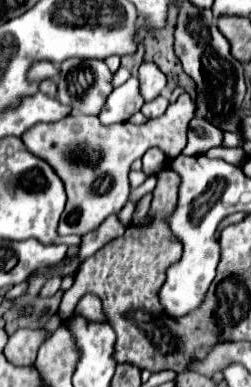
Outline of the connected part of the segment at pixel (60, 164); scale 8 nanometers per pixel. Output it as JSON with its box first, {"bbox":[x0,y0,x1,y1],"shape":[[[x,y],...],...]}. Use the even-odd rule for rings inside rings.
{"bbox":[21,92,195,236],"shape":[[[183,92],[183,102],[169,104],[163,116],[147,120],[143,124],[121,122],[121,124],[103,126],[97,118],[79,114],[79,116],[67,116],[55,124],[35,124],[35,128],[29,128],[21,136],[21,140],[25,142],[29,152],[47,160],[51,168],[59,174],[59,178],[65,182],[67,204],[59,220],[57,232],[61,236],[67,236],[67,234],[83,236],[99,228],[99,224],[107,216],[117,214],[129,198],[127,176],[131,170],[131,162],[135,158],[141,158],[149,148],[159,148],[169,158],[177,156],[175,160],[171,160],[169,168],[177,172],[179,176],[183,176],[185,168],[183,168],[183,158],[179,158],[179,154],[183,152],[187,144],[187,124],[191,122],[193,114],[195,114],[195,102],[191,100],[187,92]],[[85,152],[89,156],[87,160],[85,160]]]}

